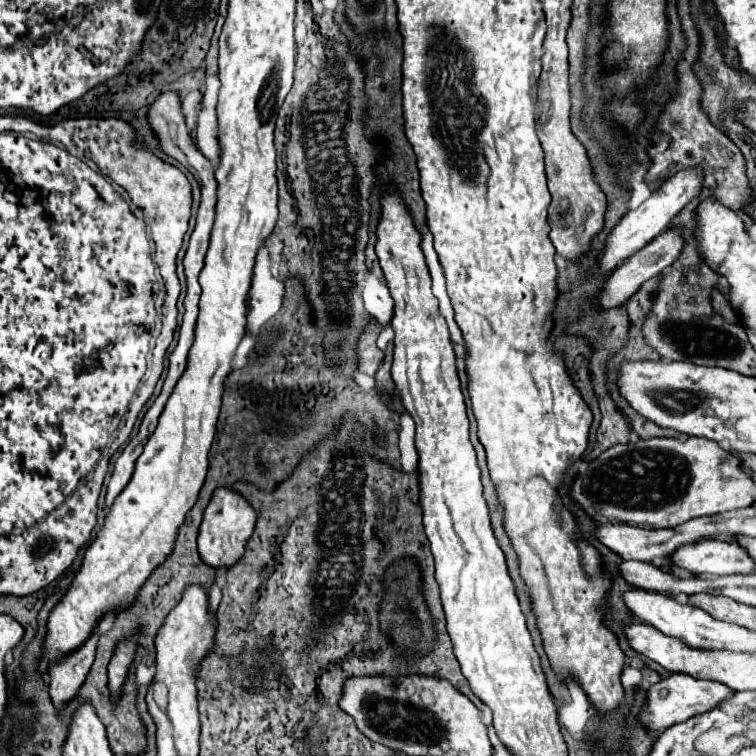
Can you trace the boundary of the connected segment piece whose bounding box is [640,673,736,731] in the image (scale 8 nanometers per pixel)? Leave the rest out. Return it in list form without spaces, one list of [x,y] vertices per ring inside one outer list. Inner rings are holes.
[[[672,673],[670,677],[658,681],[656,685],[650,687],[646,707],[640,715],[640,721],[650,729],[650,731],[664,731],[670,725],[682,723],[694,715],[702,715],[714,707],[718,707],[722,701],[730,699],[736,691],[724,685],[722,681],[712,681],[712,679],[696,679],[686,673]]]

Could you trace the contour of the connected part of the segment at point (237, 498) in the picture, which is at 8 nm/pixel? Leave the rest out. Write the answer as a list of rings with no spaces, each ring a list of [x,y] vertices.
[[[228,487],[214,489],[210,503],[204,509],[204,519],[202,519],[200,533],[198,533],[200,557],[212,567],[232,565],[242,555],[242,549],[244,549],[248,537],[252,535],[254,525],[256,525],[256,511],[240,493],[236,493],[234,489],[228,489]]]

